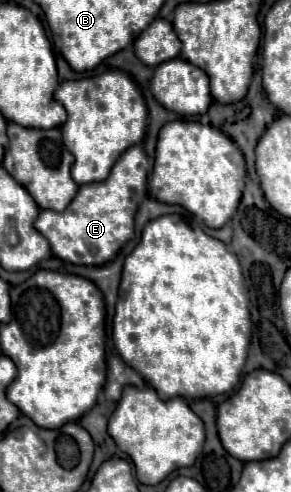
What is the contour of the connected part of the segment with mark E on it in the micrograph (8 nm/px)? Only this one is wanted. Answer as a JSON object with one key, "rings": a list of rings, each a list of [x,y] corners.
{"rings":[[[139,145],[129,147],[113,165],[103,183],[81,185],[75,199],[61,213],[41,211],[33,223],[35,229],[49,241],[53,255],[73,265],[105,265],[113,255],[133,239],[133,221],[141,201],[147,195],[147,173],[151,165]]]}

